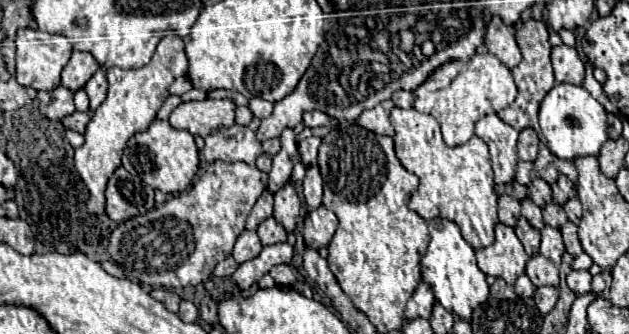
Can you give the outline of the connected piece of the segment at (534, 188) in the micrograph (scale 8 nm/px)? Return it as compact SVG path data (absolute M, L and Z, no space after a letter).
M534 179L534 183L530 183L530 187L528 187L528 197L538 207L544 207L546 203L552 201L552 189L544 179Z

